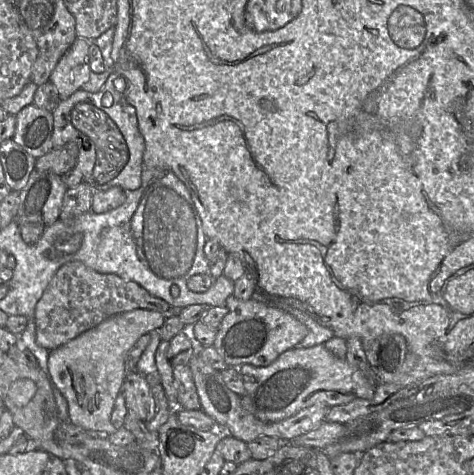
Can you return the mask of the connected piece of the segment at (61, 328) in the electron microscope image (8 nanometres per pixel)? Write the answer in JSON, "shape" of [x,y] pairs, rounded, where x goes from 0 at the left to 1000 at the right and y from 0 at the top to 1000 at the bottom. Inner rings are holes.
{"shape":[[[169,549],[131,558],[74,646],[76,720],[82,728],[116,737],[198,691],[241,663],[285,651],[312,651],[338,657],[348,672],[378,665],[384,648],[369,646],[348,632],[319,621],[283,592],[245,577],[209,575]]]}

